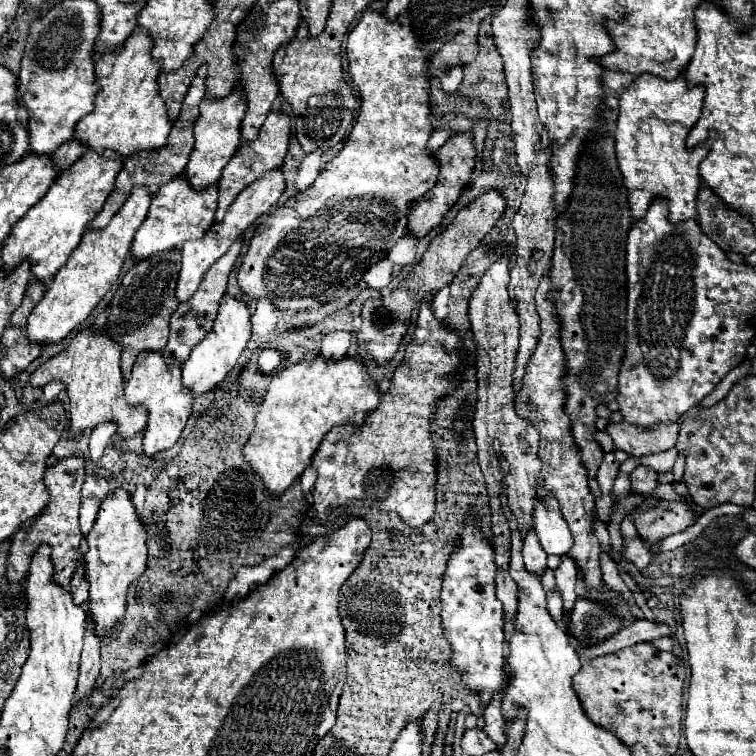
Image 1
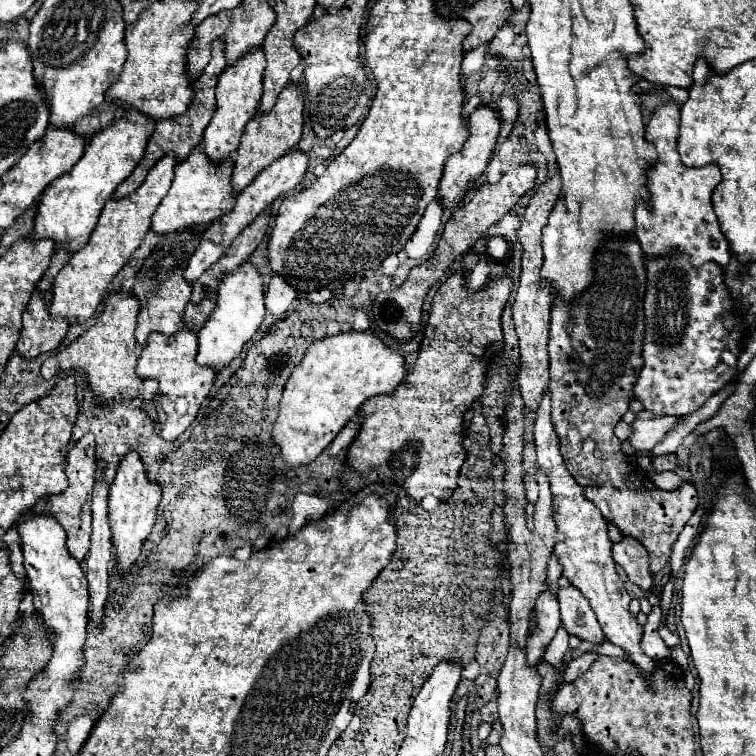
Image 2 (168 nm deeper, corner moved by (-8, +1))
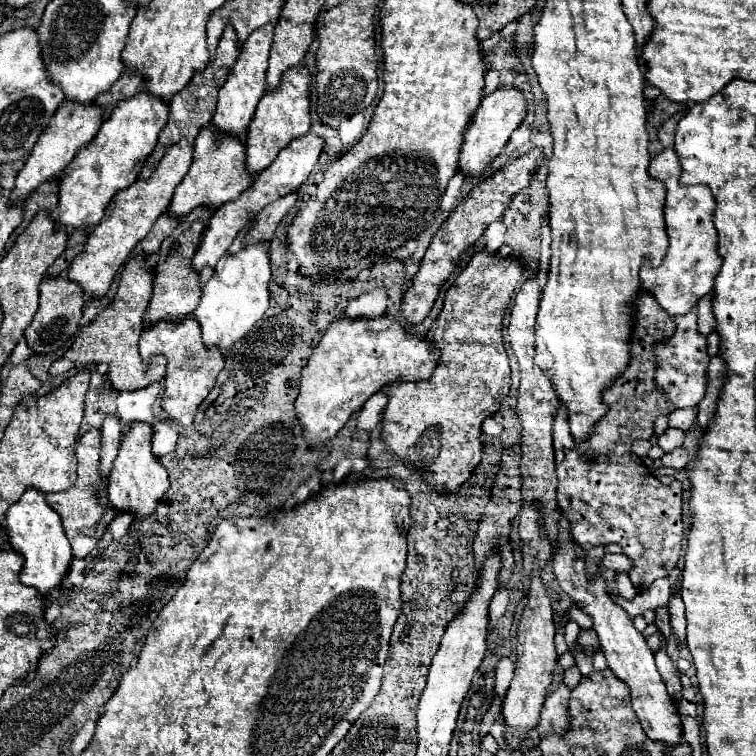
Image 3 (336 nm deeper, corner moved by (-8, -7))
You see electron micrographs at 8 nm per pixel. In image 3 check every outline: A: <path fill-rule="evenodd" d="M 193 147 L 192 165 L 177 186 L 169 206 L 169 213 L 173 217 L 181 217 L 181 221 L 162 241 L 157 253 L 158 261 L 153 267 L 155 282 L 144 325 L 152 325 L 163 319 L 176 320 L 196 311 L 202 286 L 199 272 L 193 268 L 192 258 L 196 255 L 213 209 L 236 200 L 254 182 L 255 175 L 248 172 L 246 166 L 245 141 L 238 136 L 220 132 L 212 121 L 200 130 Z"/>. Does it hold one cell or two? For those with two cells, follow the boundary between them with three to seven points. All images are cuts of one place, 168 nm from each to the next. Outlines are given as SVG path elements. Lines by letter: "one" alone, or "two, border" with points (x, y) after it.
A: two, border (212, 209), (208, 205), (202, 205), (181, 217)

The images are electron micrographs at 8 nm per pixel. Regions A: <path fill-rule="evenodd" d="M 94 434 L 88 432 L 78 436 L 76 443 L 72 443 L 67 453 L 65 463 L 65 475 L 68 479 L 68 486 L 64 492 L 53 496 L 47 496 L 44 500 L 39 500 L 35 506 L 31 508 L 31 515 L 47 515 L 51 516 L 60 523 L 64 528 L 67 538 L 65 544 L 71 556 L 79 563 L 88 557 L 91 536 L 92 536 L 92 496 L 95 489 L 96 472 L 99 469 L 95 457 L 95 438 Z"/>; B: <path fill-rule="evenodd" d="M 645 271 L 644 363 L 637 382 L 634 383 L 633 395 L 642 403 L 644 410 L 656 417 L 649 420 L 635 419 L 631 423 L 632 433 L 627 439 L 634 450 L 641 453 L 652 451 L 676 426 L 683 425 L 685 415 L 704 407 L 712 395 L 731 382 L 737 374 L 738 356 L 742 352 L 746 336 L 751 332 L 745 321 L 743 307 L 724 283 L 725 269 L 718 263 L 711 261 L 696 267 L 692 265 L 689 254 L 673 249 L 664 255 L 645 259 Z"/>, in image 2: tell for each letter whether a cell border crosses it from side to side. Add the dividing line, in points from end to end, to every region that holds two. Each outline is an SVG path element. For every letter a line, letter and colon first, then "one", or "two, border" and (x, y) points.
A: one
B: two, border (683, 416), (680, 414), (666, 414), (656, 417)

